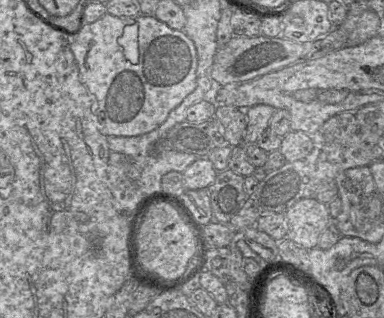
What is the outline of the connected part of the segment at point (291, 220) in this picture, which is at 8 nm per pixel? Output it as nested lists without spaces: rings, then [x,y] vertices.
[[[315,198],[297,201],[286,212],[287,238],[311,250],[317,248],[321,233],[331,223],[328,205]]]

